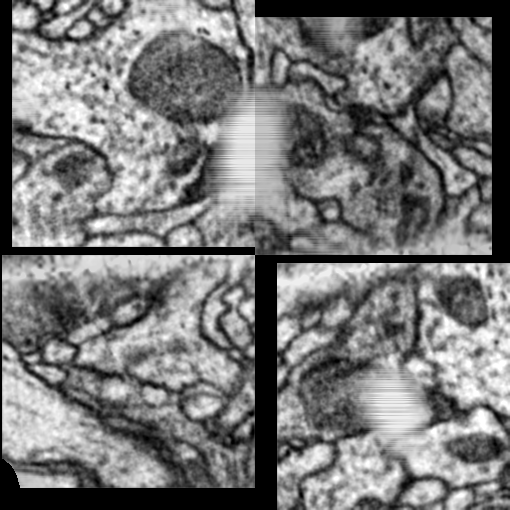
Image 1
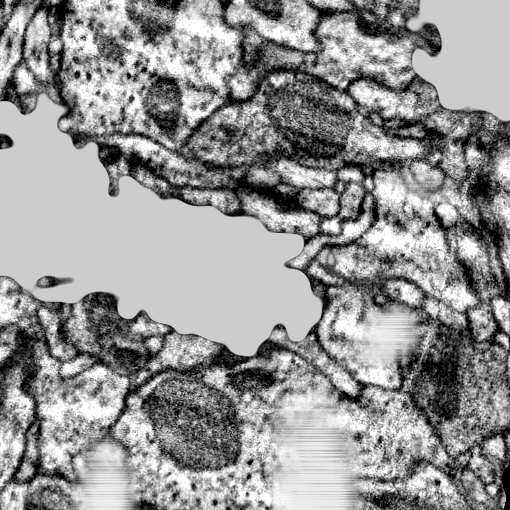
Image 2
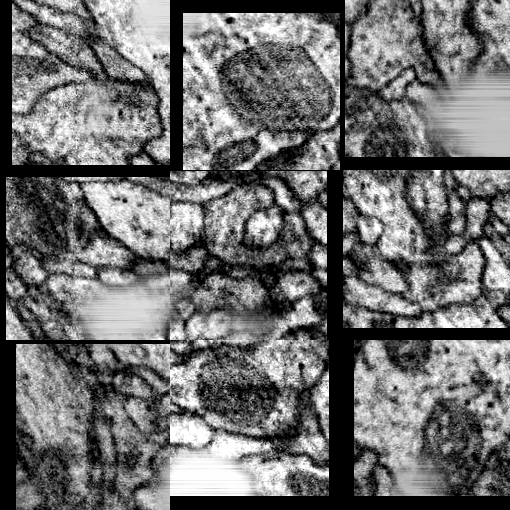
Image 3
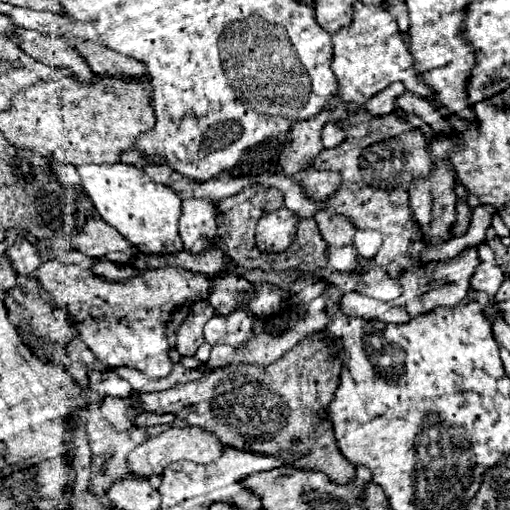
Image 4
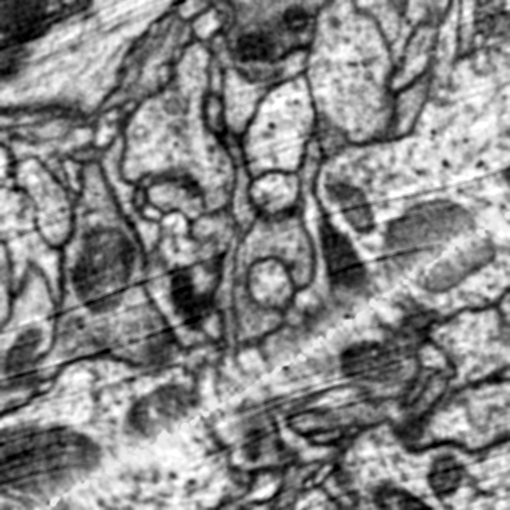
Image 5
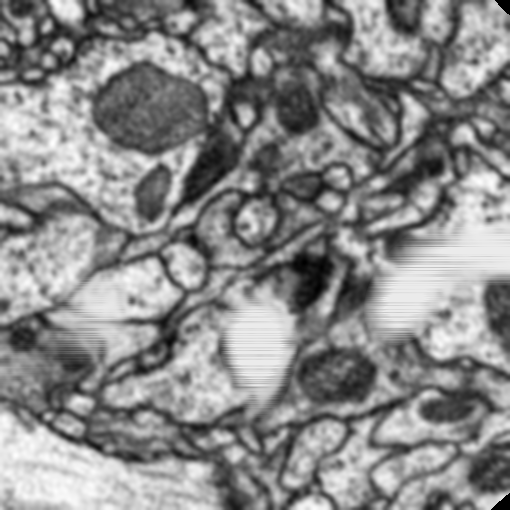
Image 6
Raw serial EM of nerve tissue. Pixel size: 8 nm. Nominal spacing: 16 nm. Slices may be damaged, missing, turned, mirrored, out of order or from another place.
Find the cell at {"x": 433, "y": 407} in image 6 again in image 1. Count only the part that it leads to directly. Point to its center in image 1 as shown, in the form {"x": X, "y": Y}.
{"x": 473, "y": 448}

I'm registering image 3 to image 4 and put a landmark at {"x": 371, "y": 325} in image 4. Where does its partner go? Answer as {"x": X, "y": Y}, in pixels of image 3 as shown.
{"x": 380, "y": 315}

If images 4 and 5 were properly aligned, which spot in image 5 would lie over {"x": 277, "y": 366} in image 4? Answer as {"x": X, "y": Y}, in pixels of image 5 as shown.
{"x": 143, "y": 297}

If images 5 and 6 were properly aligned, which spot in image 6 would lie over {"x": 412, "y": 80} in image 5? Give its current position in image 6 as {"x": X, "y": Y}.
{"x": 12, "y": 207}

